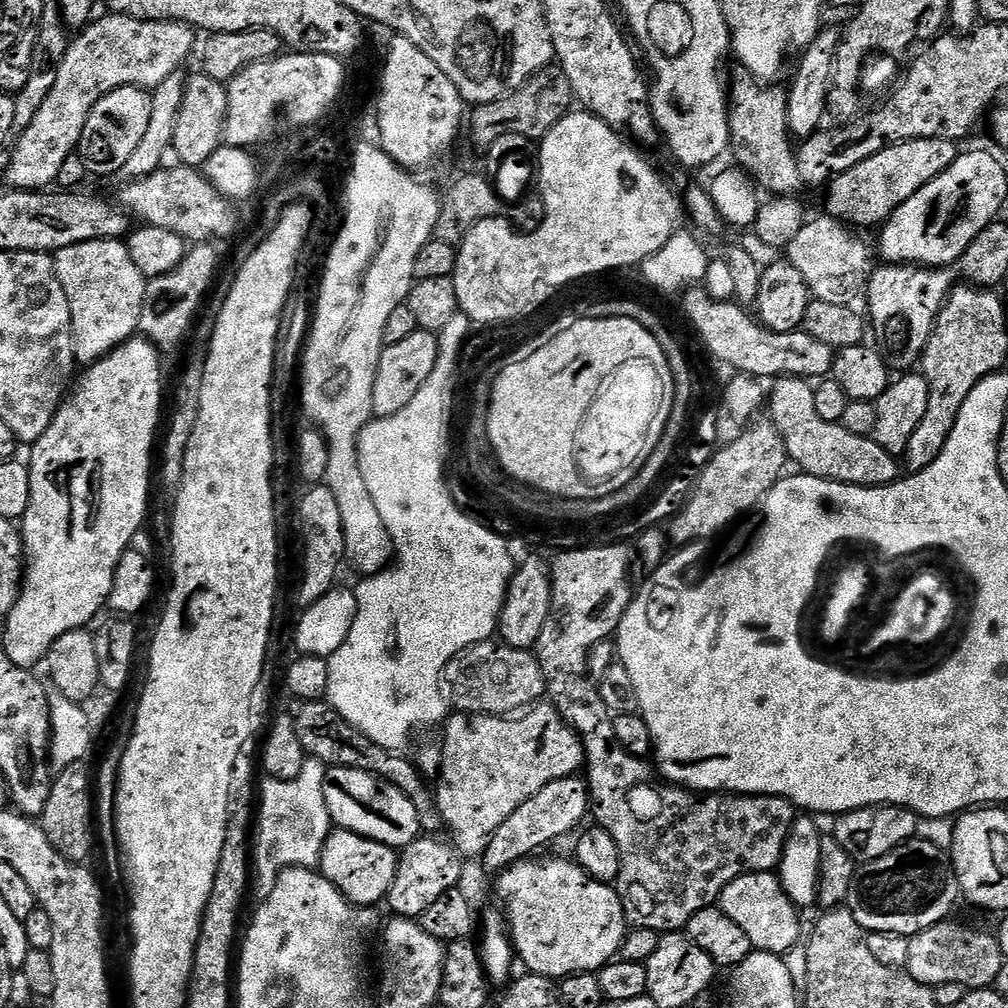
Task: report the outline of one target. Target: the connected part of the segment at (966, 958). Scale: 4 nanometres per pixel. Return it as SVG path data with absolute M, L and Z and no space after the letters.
M941 922L933 928L927 928L910 939L909 960L906 967L914 979L929 986L958 982L970 990L973 988L991 988L995 985L998 972L1006 961L991 931L971 928L968 924Z

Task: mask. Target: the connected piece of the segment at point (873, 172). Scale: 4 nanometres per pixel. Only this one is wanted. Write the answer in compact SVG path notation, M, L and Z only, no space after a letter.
M937 136L891 144L886 150L866 158L866 162L858 162L858 166L850 166L850 170L832 177L826 188L827 215L860 230L875 229L889 220L898 206L902 206L902 202L914 198L914 194L918 194L926 182L938 178L938 174L947 170L956 161L957 155L958 148L953 141Z

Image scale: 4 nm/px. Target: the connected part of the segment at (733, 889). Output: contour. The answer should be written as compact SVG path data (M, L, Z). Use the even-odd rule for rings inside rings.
M775 871L751 872L734 878L734 882L730 882L730 886L722 890L718 907L726 914L726 918L730 918L745 931L746 938L750 938L755 951L768 951L770 954L783 957L801 943L801 909L797 908L795 902L786 894Z

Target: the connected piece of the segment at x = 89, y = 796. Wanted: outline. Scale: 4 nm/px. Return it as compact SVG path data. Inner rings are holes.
M85 761L72 763L61 769L53 779L50 798L47 799L40 825L50 840L50 844L69 863L85 863L96 842L94 829L94 786L92 783L92 770L86 766Z

